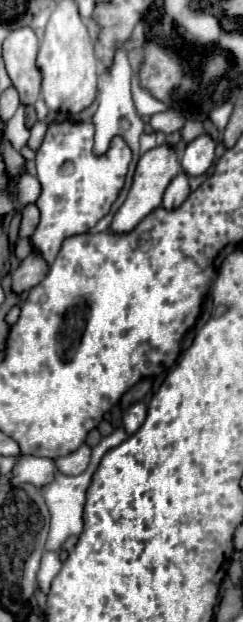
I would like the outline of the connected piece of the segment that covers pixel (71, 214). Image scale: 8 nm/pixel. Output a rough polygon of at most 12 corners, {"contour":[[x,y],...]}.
{"contour":[[54,121],[36,153],[32,247],[66,237],[110,213],[132,151],[96,155],[94,123]]}

